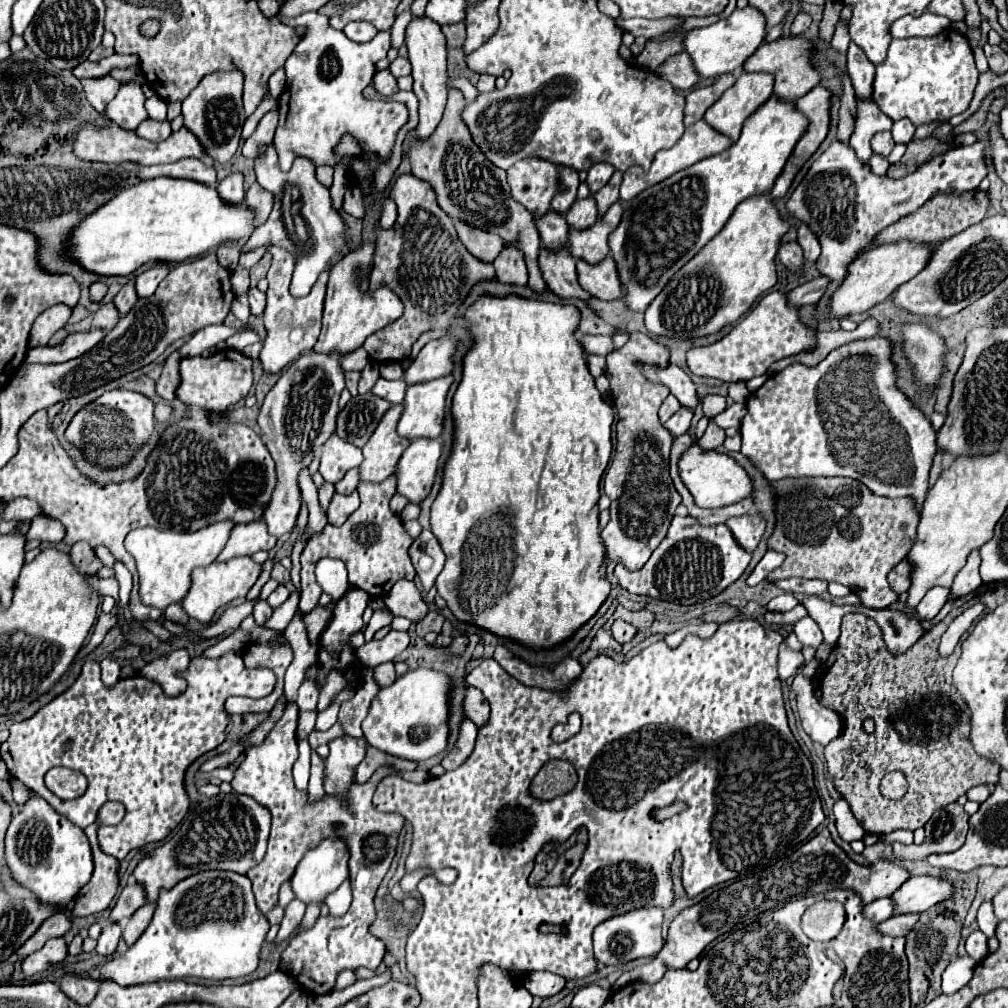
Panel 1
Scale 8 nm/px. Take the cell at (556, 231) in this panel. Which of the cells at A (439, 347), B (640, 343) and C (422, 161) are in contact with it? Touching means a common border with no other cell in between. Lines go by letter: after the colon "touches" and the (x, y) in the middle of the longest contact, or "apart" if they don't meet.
A: apart
B: apart
C: touches (537, 232)

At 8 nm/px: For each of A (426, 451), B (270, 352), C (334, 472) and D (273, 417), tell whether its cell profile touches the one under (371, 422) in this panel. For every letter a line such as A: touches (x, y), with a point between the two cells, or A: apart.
A: apart
B: apart
C: touches (347, 441)
D: touches (335, 421)

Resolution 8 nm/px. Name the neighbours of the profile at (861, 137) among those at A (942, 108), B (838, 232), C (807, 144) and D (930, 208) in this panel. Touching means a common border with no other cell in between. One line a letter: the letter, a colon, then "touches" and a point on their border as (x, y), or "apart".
A: touches (881, 111)
B: touches (856, 155)
C: apart
D: apart

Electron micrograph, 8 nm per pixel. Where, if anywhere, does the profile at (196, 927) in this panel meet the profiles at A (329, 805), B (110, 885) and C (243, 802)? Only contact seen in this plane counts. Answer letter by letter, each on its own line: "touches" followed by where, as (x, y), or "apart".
A: touches (253, 895)
B: apart
C: touches (197, 873)

